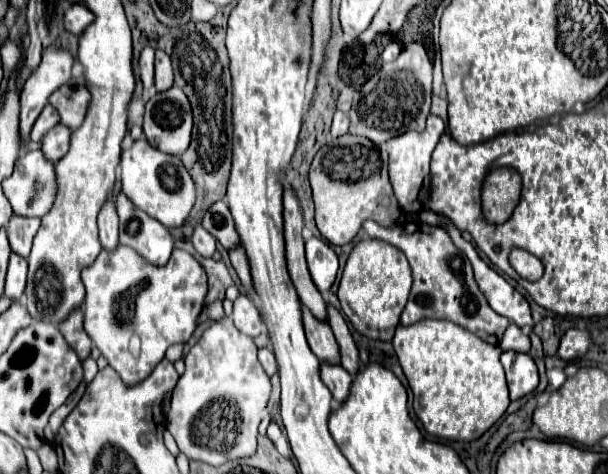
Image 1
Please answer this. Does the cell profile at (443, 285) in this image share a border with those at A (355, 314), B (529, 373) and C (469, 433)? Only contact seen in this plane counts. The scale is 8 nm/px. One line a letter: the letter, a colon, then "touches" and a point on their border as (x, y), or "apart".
A: touches (408, 264)
B: touches (516, 350)
C: touches (456, 325)

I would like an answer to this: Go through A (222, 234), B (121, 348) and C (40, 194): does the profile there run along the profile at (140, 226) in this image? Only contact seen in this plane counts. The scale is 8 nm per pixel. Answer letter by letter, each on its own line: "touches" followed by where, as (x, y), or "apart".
A: apart
B: touches (145, 258)
C: apart

